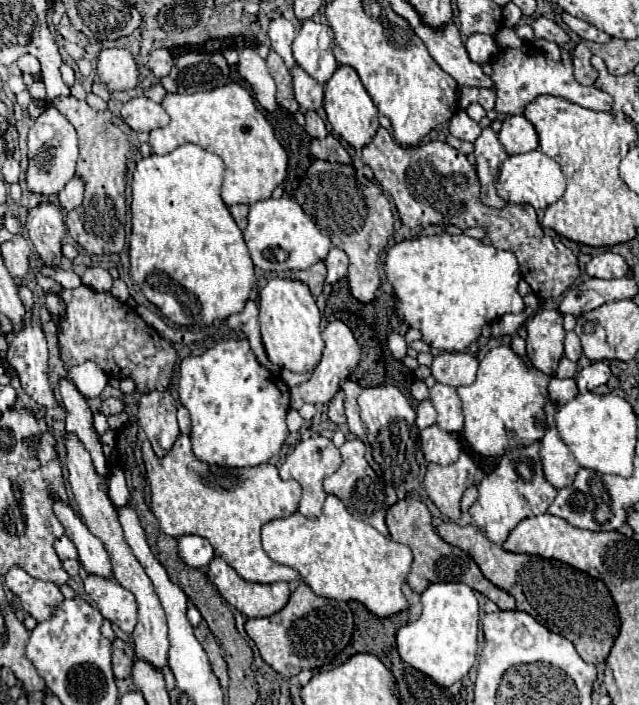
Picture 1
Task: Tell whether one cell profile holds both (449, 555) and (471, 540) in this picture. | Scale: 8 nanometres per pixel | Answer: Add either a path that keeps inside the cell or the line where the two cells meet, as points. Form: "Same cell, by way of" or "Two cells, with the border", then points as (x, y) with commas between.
Two cells, with the border (436, 526), (437, 534), (447, 544), (461, 548), (461, 550), (470, 554), (471, 558), (479, 565), (483, 576), (487, 578)

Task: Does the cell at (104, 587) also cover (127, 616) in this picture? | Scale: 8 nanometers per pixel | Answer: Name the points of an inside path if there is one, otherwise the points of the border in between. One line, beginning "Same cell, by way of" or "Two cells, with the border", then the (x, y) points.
Same cell, by way of (114, 600)

